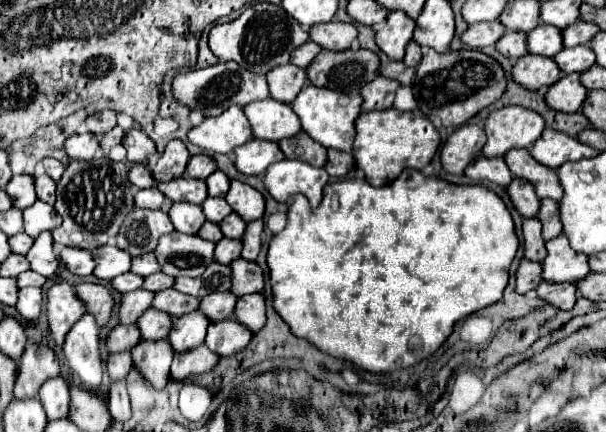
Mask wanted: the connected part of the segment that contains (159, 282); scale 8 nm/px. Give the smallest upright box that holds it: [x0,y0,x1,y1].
[141,273,173,293]

